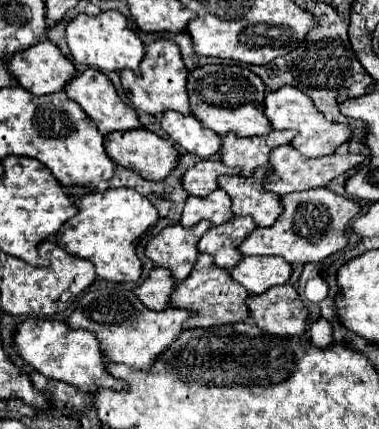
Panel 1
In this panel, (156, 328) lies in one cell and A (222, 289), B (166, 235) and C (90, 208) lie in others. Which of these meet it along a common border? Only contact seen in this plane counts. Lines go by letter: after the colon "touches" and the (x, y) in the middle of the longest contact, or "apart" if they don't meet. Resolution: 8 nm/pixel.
A: touches (185, 309)
B: apart
C: touches (114, 284)

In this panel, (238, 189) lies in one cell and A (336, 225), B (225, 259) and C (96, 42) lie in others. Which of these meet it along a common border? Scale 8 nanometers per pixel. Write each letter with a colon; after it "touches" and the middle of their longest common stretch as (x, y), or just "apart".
A: touches (277, 217)
B: touches (249, 216)
C: apart

